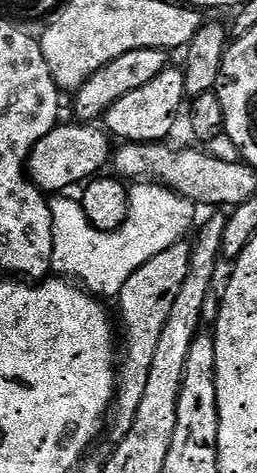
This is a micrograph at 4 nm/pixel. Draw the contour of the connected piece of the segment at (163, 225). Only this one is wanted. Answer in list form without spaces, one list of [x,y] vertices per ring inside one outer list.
[[[144,180],[133,185],[128,195],[130,212],[126,216],[126,224],[117,230],[94,228],[90,220],[86,220],[86,212],[75,197],[56,196],[50,202],[54,220],[53,271],[75,280],[88,293],[104,300],[115,299],[122,292],[126,280],[130,280],[142,264],[154,260],[158,252],[166,252],[166,248],[185,241],[192,226],[194,204],[166,186]]]

